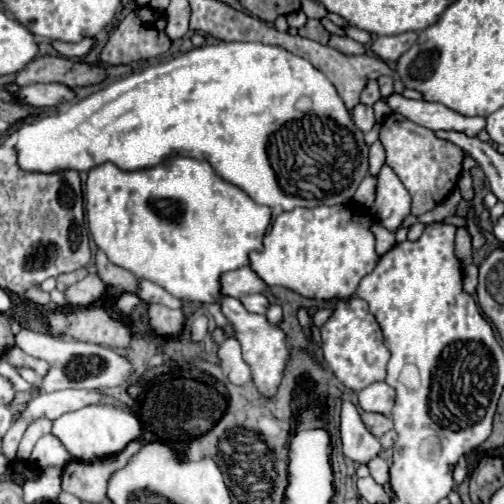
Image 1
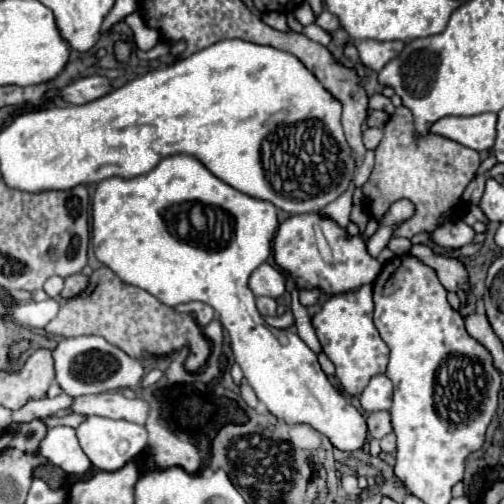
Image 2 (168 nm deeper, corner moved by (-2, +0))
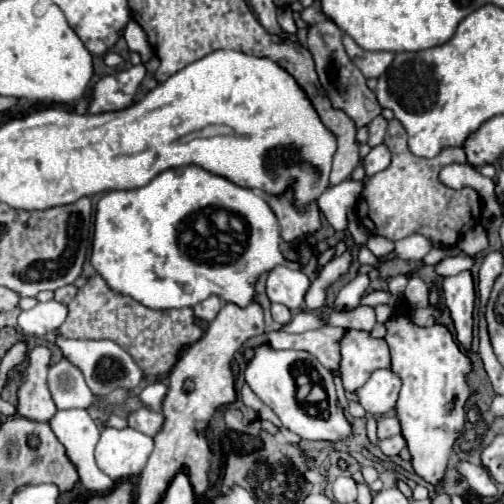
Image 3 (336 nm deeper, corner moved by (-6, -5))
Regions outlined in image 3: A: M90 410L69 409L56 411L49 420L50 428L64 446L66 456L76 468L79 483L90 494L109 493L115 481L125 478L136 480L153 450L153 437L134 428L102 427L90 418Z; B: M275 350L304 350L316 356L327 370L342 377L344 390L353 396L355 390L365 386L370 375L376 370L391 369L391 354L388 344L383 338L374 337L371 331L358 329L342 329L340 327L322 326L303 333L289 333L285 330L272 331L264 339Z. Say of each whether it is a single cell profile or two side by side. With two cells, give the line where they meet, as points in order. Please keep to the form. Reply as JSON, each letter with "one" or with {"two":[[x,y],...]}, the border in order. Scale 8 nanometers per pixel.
{"A":{"two":[[101,428],[94,446],[94,460],[114,481]]},"B":{"two":[[345,329],[338,341],[340,358],[337,373]]}}

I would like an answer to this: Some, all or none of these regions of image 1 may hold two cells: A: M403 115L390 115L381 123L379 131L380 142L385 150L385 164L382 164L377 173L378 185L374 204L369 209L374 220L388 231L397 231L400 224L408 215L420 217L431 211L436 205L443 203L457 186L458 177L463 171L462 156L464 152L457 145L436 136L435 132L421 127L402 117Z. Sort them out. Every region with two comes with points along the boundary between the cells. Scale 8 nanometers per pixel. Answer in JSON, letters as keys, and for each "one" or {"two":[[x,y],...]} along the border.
{"A":{"two":[[385,164],[393,171],[406,189],[410,198],[411,214]]}}

